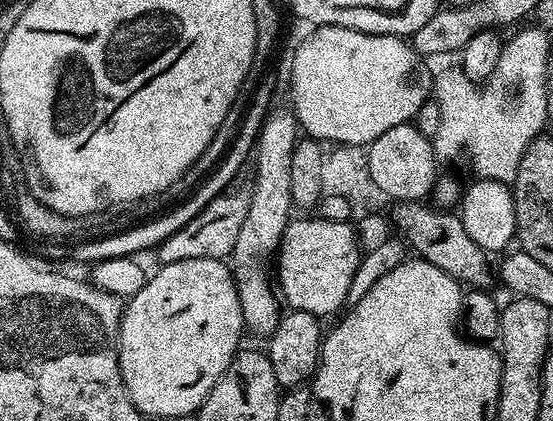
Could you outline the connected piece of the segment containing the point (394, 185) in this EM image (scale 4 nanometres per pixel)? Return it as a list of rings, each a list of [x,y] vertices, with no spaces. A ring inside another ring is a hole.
[[[401,123],[396,129],[388,129],[388,133],[380,133],[380,137],[369,144],[366,155],[372,179],[387,200],[422,201],[433,192],[434,180],[440,174],[440,160],[434,154],[432,139],[420,133],[414,125]]]

